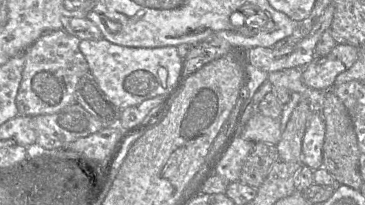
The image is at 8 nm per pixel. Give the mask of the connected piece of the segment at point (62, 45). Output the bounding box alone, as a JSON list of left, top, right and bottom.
[16,29,89,117]

